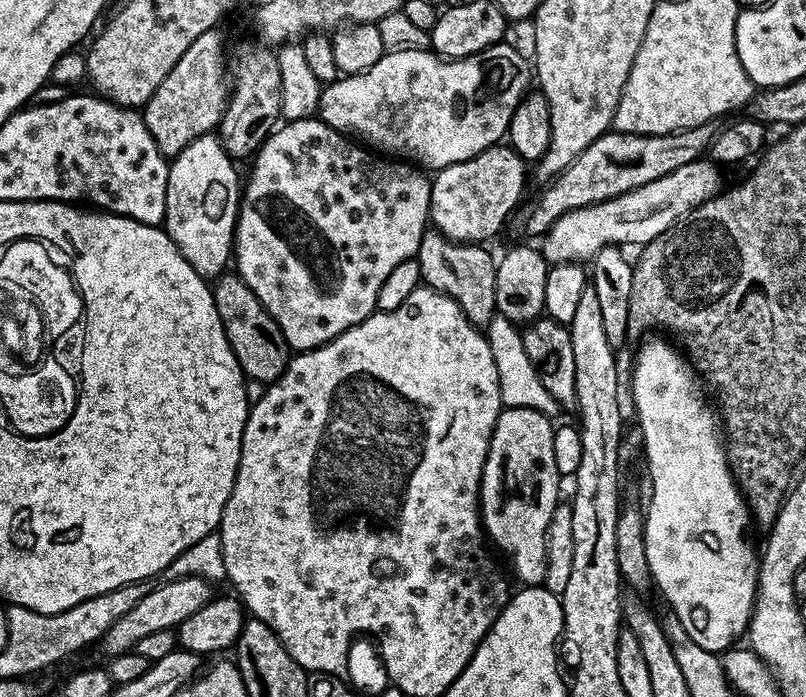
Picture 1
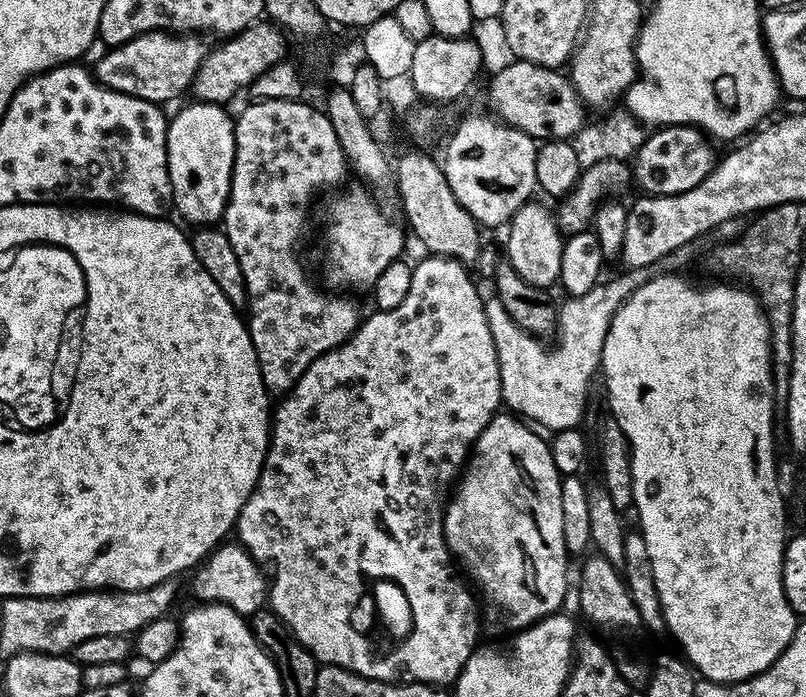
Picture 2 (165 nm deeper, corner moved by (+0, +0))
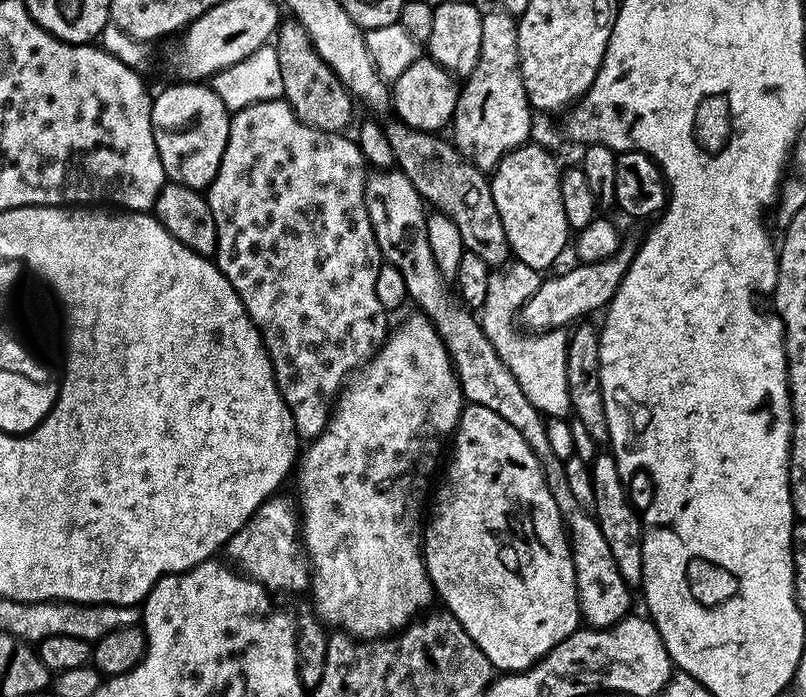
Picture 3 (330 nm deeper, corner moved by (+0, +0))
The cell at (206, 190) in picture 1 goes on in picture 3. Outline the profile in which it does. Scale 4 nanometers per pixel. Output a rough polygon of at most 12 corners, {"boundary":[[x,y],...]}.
{"boundary":[[203,83],[152,96],[169,181],[206,190],[230,110]]}

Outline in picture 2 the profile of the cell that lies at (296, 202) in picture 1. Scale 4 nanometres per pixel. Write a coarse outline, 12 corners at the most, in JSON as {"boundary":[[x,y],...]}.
{"boundary":[[367,183],[328,208],[324,276],[371,289],[406,237]]}

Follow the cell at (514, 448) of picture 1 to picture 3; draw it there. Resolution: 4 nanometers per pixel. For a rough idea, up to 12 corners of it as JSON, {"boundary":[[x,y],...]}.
{"boundary":[[469,403],[422,532],[504,674],[582,624],[569,534],[506,418]]}

